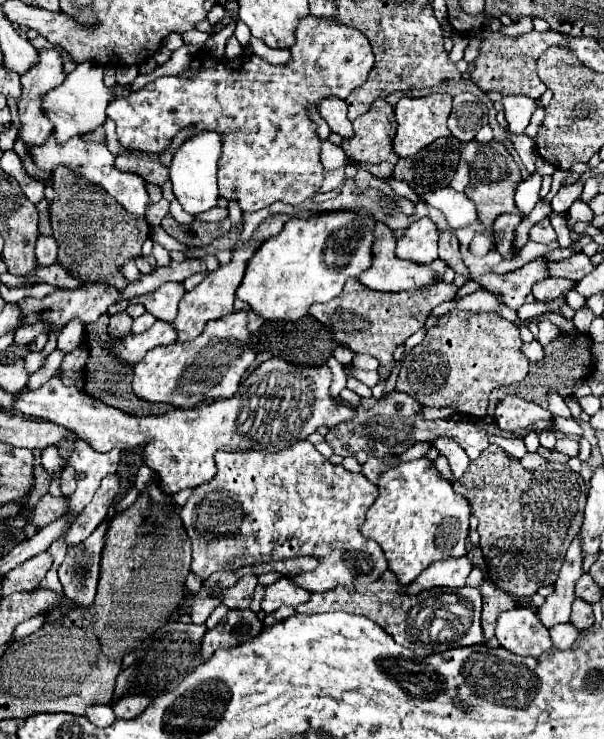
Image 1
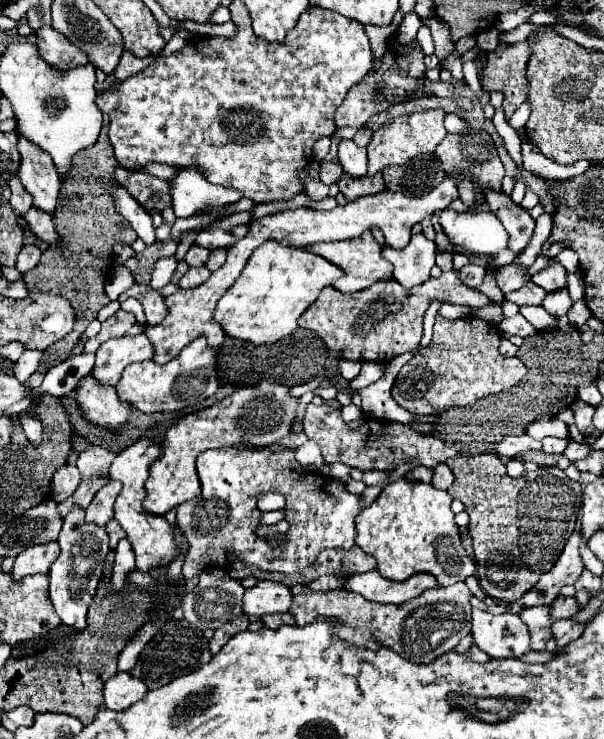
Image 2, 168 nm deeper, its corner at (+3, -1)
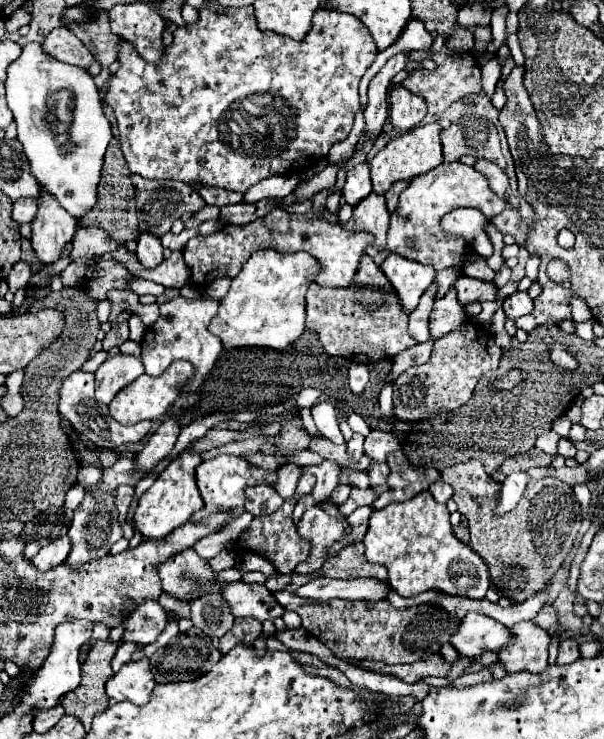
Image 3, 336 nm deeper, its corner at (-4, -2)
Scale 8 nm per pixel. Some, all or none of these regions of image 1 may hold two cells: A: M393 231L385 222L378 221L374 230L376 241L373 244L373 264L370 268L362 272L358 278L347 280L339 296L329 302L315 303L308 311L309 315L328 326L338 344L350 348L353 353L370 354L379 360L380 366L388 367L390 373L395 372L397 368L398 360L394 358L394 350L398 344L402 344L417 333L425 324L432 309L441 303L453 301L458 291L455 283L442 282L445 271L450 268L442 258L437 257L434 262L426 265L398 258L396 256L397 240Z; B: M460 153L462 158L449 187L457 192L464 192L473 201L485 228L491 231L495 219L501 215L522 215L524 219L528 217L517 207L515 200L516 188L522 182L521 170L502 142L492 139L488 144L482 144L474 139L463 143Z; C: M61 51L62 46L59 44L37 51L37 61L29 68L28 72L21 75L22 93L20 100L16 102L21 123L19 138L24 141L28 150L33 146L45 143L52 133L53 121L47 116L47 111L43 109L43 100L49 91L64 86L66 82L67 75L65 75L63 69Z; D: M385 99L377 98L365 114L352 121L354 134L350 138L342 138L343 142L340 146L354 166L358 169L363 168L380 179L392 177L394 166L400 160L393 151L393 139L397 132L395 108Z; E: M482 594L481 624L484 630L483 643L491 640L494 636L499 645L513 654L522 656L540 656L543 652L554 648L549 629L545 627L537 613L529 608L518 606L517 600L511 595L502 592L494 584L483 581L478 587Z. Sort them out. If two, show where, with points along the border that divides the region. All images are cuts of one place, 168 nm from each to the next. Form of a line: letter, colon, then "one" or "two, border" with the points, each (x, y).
A: two, border (357, 278), (368, 287), (379, 291), (419, 290), (426, 288), (431, 283), (441, 281)
B: two, border (461, 158), (467, 163), (469, 171), (469, 182), (464, 191)
C: one
D: one
E: two, border (518, 606), (513, 609), (504, 610), (496, 618), (494, 635)

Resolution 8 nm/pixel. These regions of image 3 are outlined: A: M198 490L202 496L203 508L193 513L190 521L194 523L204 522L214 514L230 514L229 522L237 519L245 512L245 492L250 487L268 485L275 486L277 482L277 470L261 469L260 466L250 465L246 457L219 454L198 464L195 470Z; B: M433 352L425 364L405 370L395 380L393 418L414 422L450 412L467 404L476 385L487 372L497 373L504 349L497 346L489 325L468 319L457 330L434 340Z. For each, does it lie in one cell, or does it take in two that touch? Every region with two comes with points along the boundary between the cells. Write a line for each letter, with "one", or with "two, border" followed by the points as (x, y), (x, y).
A: one
B: one

